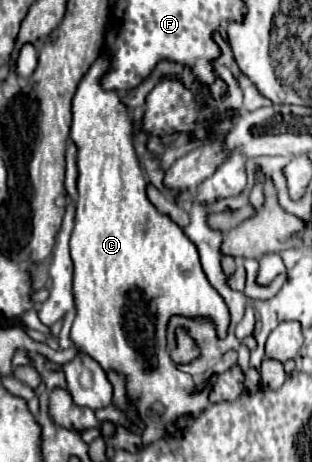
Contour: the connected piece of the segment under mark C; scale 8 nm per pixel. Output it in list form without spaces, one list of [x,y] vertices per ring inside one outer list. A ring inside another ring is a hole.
[[[101,54],[97,58],[97,62],[91,66],[91,70],[83,76],[75,96],[73,96],[73,124],[71,124],[71,138],[73,142],[79,146],[79,182],[77,182],[77,188],[79,188],[79,200],[77,200],[77,210],[75,210],[75,226],[73,226],[73,232],[71,232],[71,258],[75,262],[75,280],[73,280],[73,294],[75,294],[75,310],[77,310],[77,316],[75,316],[75,322],[71,326],[71,340],[73,340],[73,350],[75,352],[83,352],[83,354],[89,354],[91,358],[95,358],[103,370],[115,370],[119,374],[125,376],[125,388],[127,388],[127,400],[135,406],[141,422],[145,424],[143,428],[143,444],[151,444],[155,440],[161,440],[165,438],[167,434],[175,432],[177,430],[177,418],[181,416],[187,416],[189,420],[193,420],[195,416],[199,416],[211,402],[209,402],[209,390],[211,386],[215,384],[217,380],[217,374],[213,374],[209,378],[209,382],[205,384],[203,390],[197,390],[197,384],[193,380],[191,374],[179,370],[171,356],[169,356],[169,350],[167,350],[167,326],[169,326],[169,318],[171,316],[185,316],[185,318],[207,318],[213,322],[215,326],[215,332],[217,332],[217,338],[225,338],[227,336],[227,328],[229,328],[229,308],[225,304],[225,300],[217,294],[217,290],[209,284],[203,268],[201,268],[201,262],[199,262],[199,252],[197,252],[197,246],[185,236],[185,232],[163,212],[159,212],[147,198],[145,194],[145,178],[143,178],[143,170],[139,166],[139,160],[137,160],[137,154],[133,150],[133,124],[131,124],[131,116],[129,116],[129,110],[121,104],[117,92],[107,92],[107,90],[101,90],[99,86],[99,78],[101,74],[105,74],[105,70],[109,68],[109,58],[105,58],[105,54]]]

